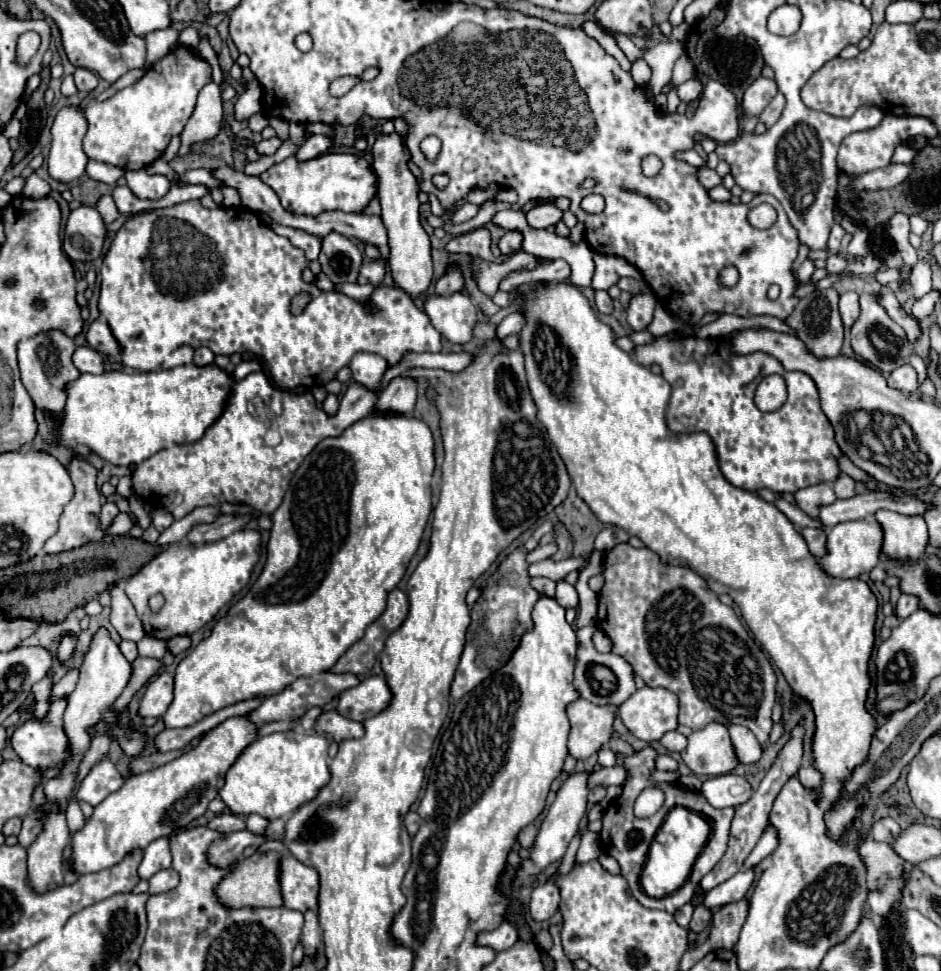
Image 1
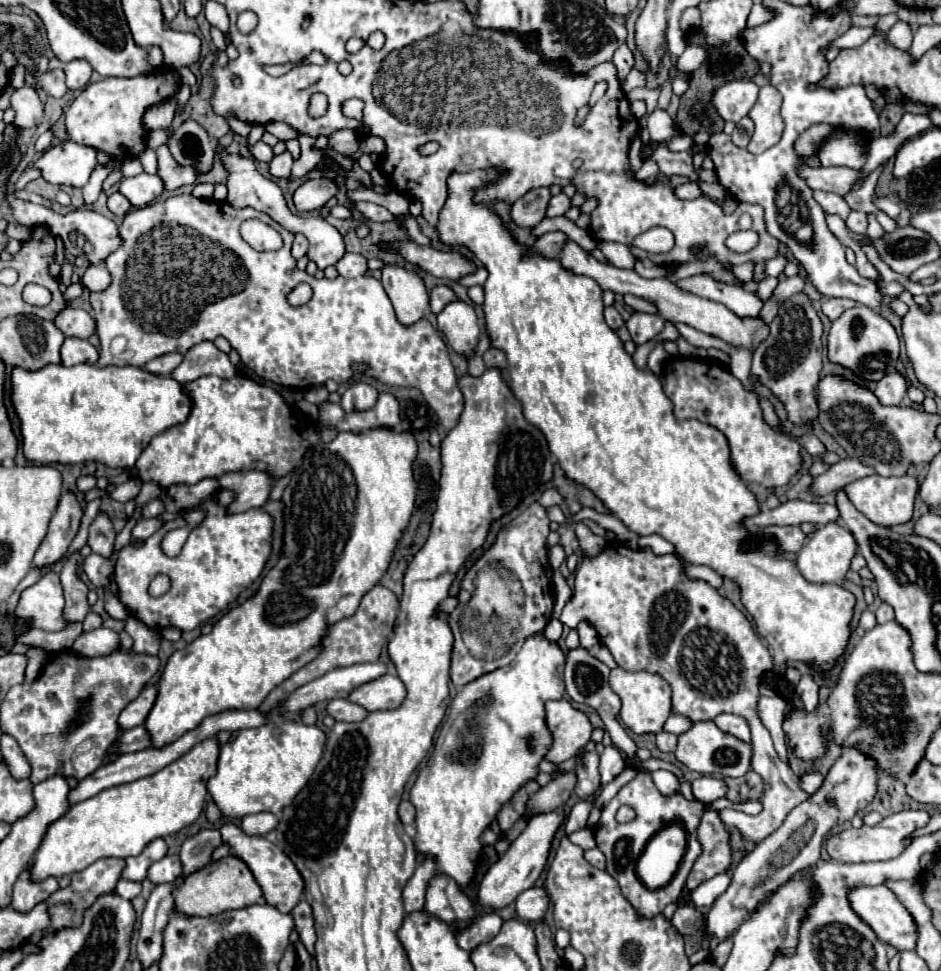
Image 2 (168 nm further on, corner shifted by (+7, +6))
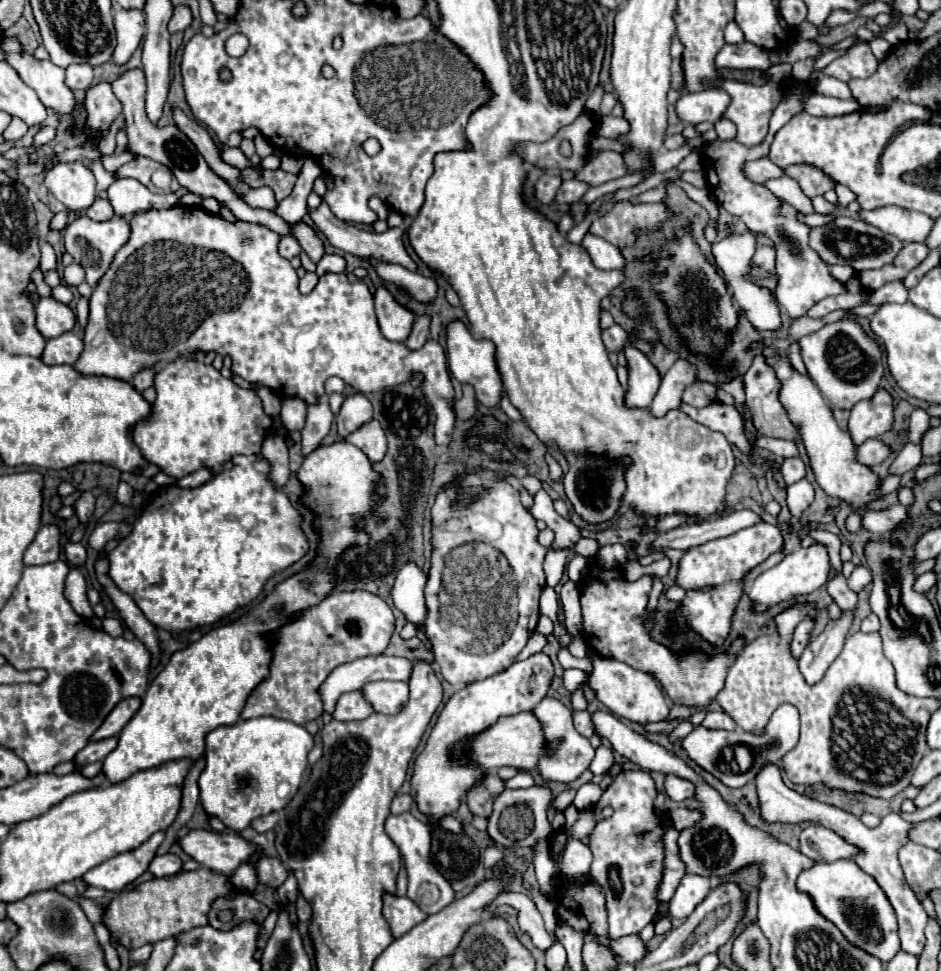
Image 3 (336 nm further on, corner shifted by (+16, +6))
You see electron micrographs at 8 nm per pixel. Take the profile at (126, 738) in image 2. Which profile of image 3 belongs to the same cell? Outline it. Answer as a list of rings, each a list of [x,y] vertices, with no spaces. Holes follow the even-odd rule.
[[[110,737],[110,739],[102,739],[102,741],[90,741],[74,759],[76,765],[86,765],[86,763],[94,763],[94,761],[104,761],[106,755],[110,751],[114,751],[118,745],[118,737]]]

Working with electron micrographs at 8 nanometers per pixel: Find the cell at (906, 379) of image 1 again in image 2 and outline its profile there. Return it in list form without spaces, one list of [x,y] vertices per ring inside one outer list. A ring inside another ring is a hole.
[[[893,371],[893,375],[887,375],[885,379],[881,379],[881,383],[875,383],[873,387],[873,393],[881,405],[899,405],[905,397],[905,391],[905,377],[897,371]]]

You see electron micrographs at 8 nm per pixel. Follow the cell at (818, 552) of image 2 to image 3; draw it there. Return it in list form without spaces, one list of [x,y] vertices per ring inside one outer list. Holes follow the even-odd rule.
[[[814,543],[810,547],[800,547],[786,555],[776,567],[764,571],[752,585],[750,589],[750,599],[756,603],[758,611],[764,611],[784,599],[790,599],[794,595],[808,595],[828,583],[830,579],[830,557],[828,557],[828,547],[822,543]]]

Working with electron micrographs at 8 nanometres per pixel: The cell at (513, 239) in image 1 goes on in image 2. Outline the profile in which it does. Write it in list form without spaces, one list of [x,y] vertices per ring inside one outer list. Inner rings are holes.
[[[537,187],[527,191],[523,197],[519,197],[513,203],[513,209],[511,209],[513,221],[523,227],[533,227],[541,223],[545,219],[549,199],[551,199],[549,187]]]

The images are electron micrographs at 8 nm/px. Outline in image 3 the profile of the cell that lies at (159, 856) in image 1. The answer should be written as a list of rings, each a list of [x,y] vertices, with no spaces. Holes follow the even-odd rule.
[[[154,833],[146,843],[142,843],[140,847],[128,851],[128,853],[120,853],[104,863],[100,863],[98,867],[90,869],[82,879],[92,885],[92,887],[100,887],[100,889],[108,889],[108,891],[120,891],[126,885],[134,883],[150,865],[150,861],[156,855],[158,845],[164,841],[164,833]]]

